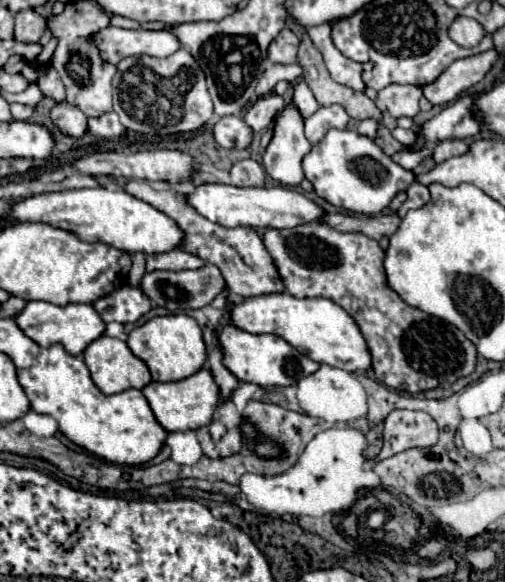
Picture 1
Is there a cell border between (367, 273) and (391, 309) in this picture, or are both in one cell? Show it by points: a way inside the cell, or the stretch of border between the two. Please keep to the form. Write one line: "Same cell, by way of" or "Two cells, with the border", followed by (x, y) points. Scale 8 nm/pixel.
Same cell, by way of (381, 290)

